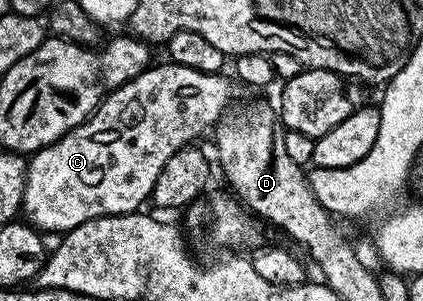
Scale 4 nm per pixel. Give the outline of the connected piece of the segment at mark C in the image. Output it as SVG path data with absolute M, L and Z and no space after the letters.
M173 63L165 64L151 64L149 69L144 70L140 75L136 75L136 79L124 83L118 89L111 89L106 94L105 99L98 104L98 108L87 117L84 123L80 123L72 131L65 133L59 141L38 150L37 153L29 158L26 167L26 186L22 196L21 212L24 214L24 217L26 213L25 220L33 225L35 229L65 235L70 230L80 227L80 223L91 221L97 217L115 217L121 213L132 213L141 210L143 208L142 204L151 200L156 179L160 175L160 171L164 171L168 159L172 159L172 155L176 155L176 151L180 151L187 148L191 143L197 142L194 141L197 137L204 136L206 132L209 134L217 126L218 122L222 120L224 114L231 108L230 85L225 81L225 76L222 73L192 71L192 67L184 67Z

